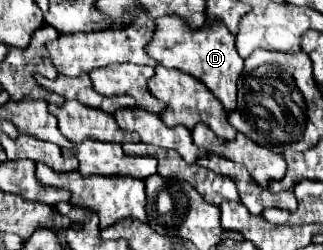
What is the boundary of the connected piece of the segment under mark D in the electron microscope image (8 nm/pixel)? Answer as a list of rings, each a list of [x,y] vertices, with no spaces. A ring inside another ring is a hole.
[[[158,17],[154,39],[146,51],[160,65],[182,69],[200,79],[216,95],[226,111],[236,109],[236,81],[244,69],[244,59],[234,47],[234,35],[222,25],[222,21],[214,21],[214,25],[204,25],[200,29],[186,29],[178,17]]]

